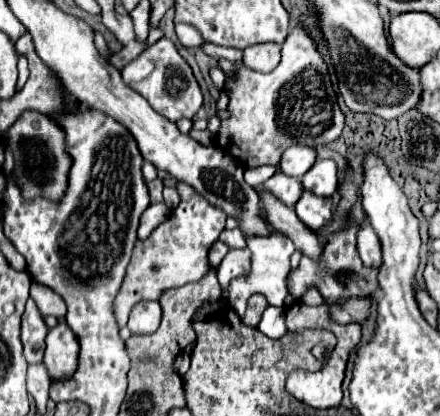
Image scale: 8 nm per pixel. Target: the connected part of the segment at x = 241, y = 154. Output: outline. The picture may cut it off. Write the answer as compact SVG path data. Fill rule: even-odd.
M296 26L288 34L282 44L280 64L268 74L256 72L242 62L220 60L218 64L226 74L224 92L230 100L230 118L222 122L216 144L234 160L242 162L244 168L258 168L264 164L278 166L286 148L294 144L330 144L342 134L344 114L332 88L328 64L304 26Z

